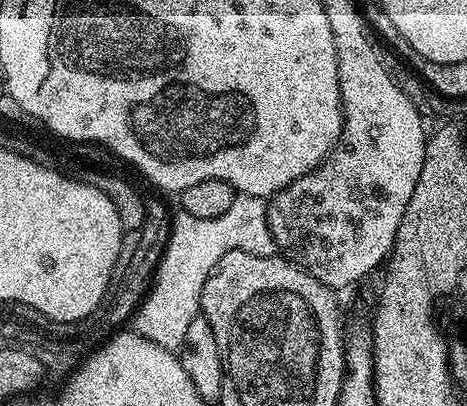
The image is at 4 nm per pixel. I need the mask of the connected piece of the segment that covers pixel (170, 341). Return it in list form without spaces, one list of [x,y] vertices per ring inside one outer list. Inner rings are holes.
[[[238,194],[224,216],[216,220],[200,220],[179,209],[170,223],[170,236],[153,281],[141,305],[132,317],[133,333],[160,344],[160,348],[177,351],[184,344],[184,335],[202,309],[202,289],[208,276],[228,252],[252,252],[252,256],[275,257],[274,237],[268,228],[267,199]]]

